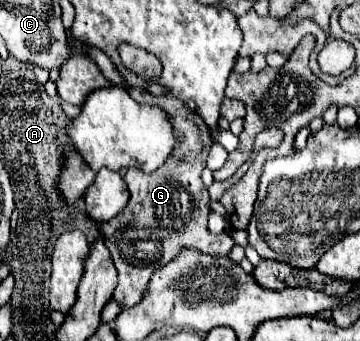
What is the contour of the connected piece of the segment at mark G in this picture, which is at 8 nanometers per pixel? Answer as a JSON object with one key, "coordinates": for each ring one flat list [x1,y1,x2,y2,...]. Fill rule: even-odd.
{"coordinates":[[130,87,128,93,138,103,158,103,172,117,176,147,168,161,154,173,142,173,138,169,128,169,124,181,130,191,130,201,114,219,100,225,100,235,104,245,108,247,114,267,118,271,118,285,114,289,114,301,122,307,134,307,140,303,142,293,150,281,150,275,172,261,182,247,196,247,202,253,212,257,228,255,234,247,234,239,230,235,216,235,208,231,208,215,210,215,210,197,208,189,200,179,200,173,206,167,206,157,212,145,208,125,186,107,180,99,154,97,146,89],[194,121,200,121,200,129],[144,215,144,217,142,217],[142,231,148,231,148,239,140,239]]}

